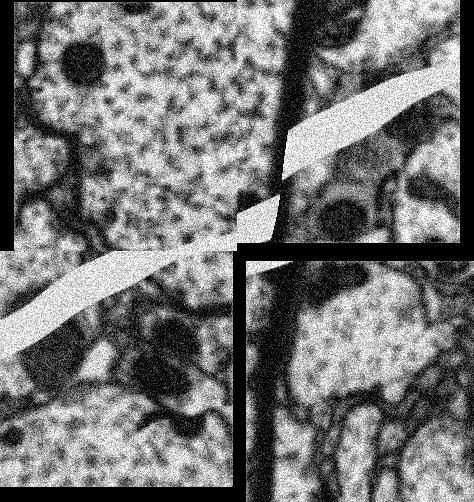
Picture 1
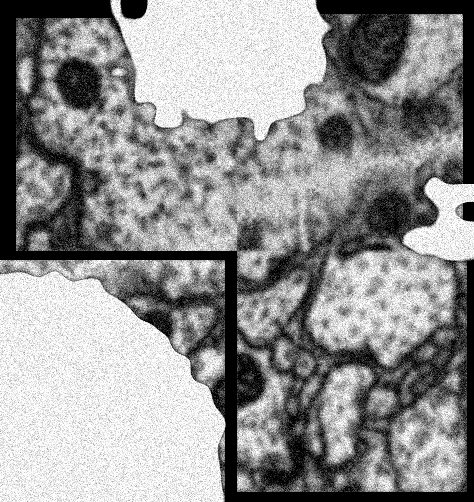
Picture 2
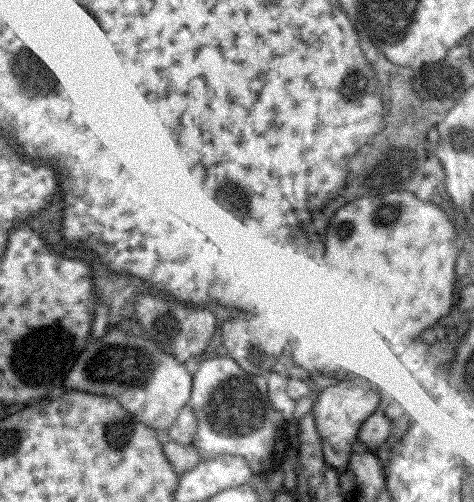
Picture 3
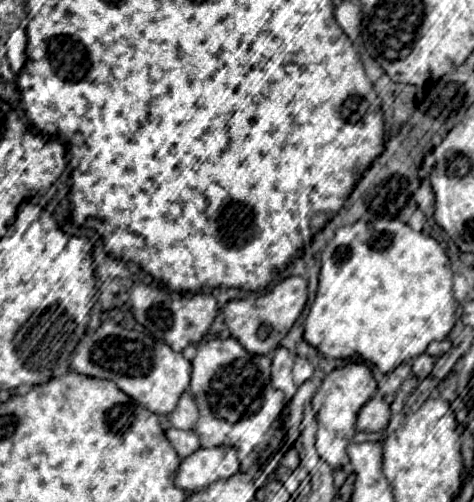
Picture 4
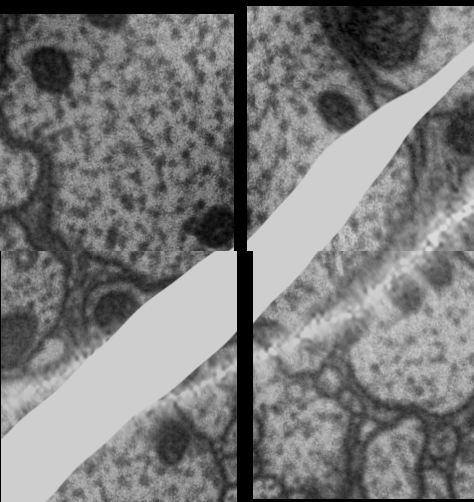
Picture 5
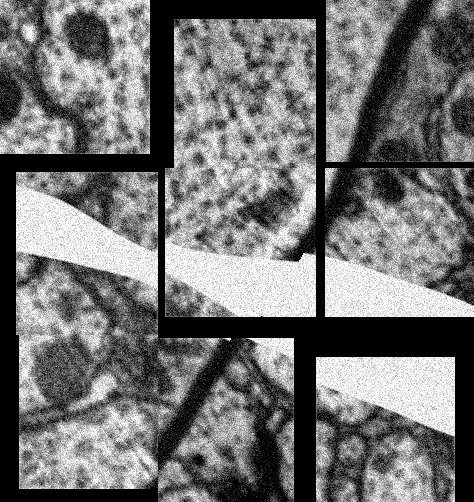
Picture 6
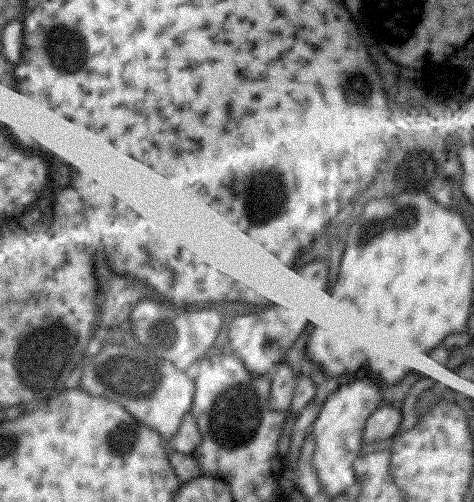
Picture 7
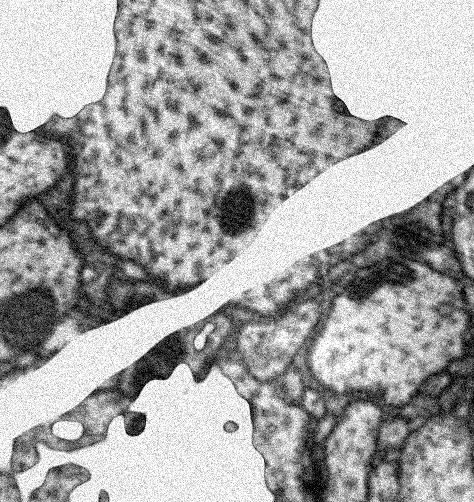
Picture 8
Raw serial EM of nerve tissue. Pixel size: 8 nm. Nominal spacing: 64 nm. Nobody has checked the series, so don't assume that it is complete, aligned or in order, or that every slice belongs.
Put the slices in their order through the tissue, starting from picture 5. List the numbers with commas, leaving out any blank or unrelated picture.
5, 6, 8, 1, 2, 7, 4, 3

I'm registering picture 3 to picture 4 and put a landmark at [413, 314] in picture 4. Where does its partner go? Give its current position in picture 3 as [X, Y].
[413, 297]

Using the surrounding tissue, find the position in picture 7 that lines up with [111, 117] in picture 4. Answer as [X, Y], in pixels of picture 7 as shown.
[107, 104]

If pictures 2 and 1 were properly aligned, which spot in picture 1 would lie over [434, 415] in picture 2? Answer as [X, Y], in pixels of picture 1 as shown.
[440, 444]

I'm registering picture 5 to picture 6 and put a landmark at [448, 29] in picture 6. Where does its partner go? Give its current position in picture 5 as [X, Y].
[455, 119]

